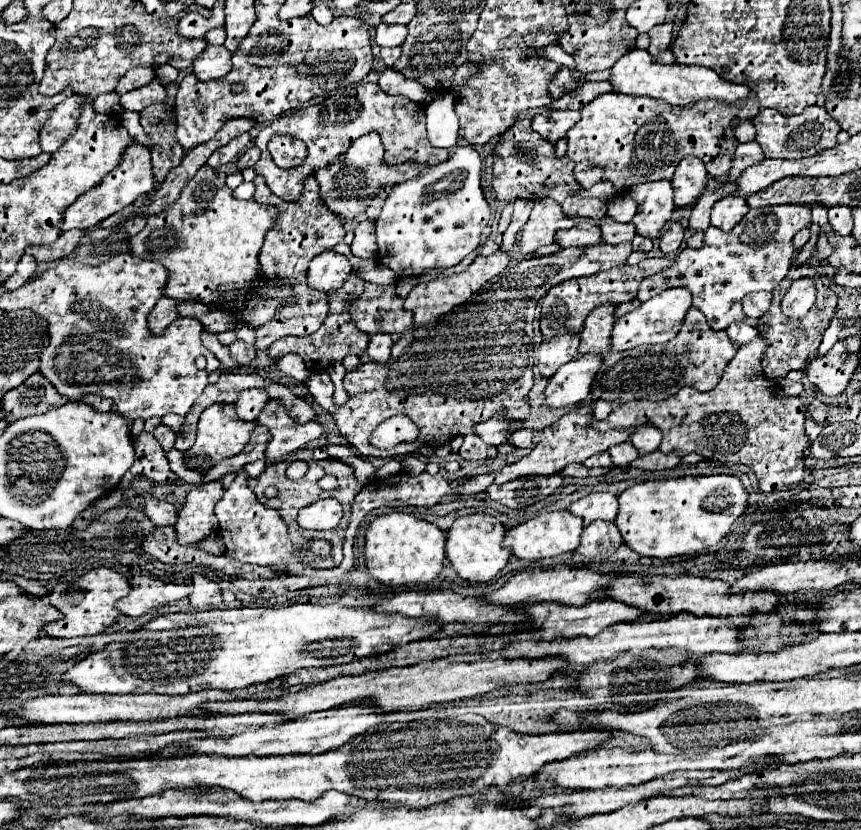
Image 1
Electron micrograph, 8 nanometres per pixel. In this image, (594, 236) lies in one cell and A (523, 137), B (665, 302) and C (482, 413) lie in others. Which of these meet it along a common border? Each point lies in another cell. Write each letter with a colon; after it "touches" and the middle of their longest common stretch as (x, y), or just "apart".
A: touches (588, 219)
B: apart
C: touches (581, 246)

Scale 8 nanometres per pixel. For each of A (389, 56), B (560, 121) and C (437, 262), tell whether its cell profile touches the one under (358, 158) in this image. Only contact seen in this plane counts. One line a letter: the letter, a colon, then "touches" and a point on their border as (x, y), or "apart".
A: apart
B: apart
C: touches (404, 180)

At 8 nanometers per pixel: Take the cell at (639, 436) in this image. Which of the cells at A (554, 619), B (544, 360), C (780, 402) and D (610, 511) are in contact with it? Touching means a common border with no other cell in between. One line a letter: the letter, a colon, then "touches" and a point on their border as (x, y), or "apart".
A: apart
B: apart
C: touches (647, 423)
D: apart

